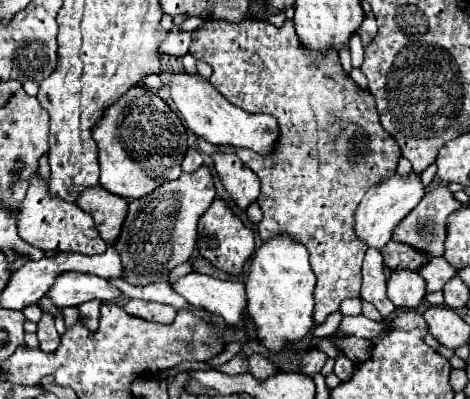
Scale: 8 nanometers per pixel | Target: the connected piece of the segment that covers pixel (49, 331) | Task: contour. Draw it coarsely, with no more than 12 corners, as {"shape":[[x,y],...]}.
{"shape":[[43,312],[37,322],[39,348],[53,352],[59,346],[53,314]]}

